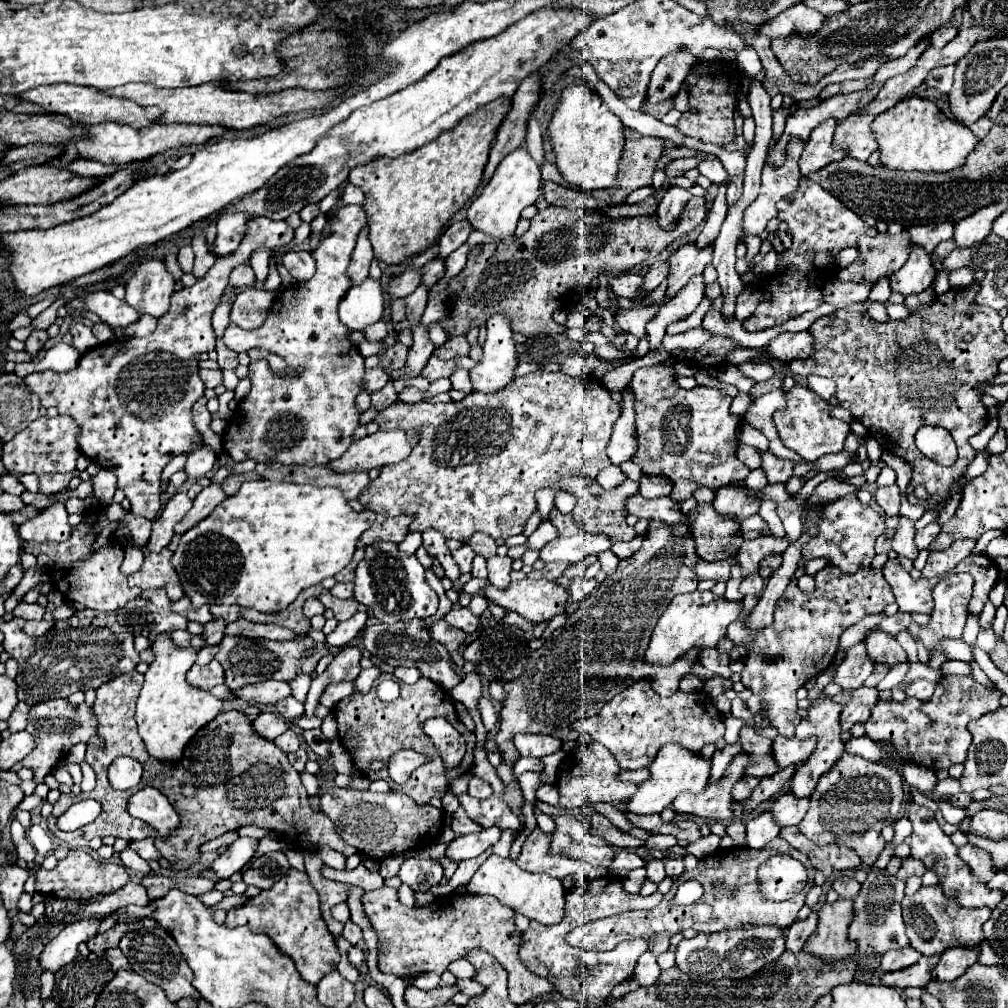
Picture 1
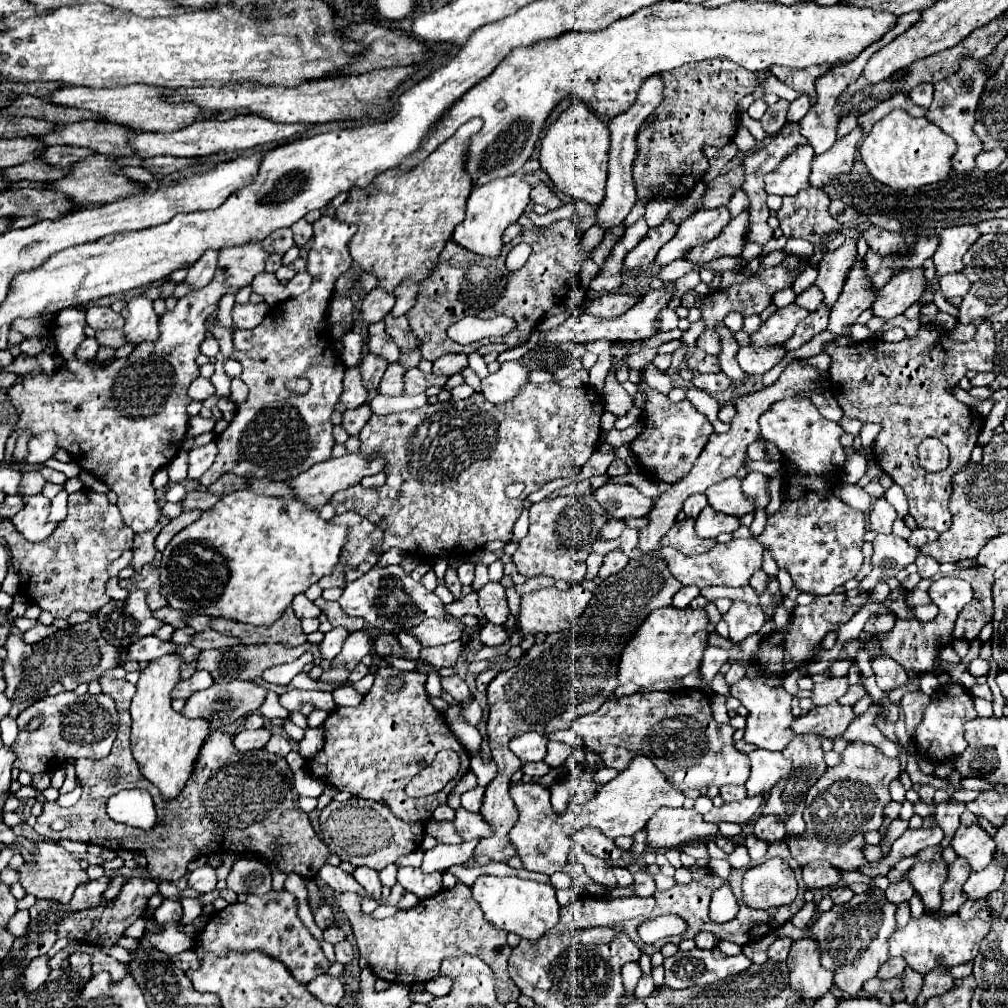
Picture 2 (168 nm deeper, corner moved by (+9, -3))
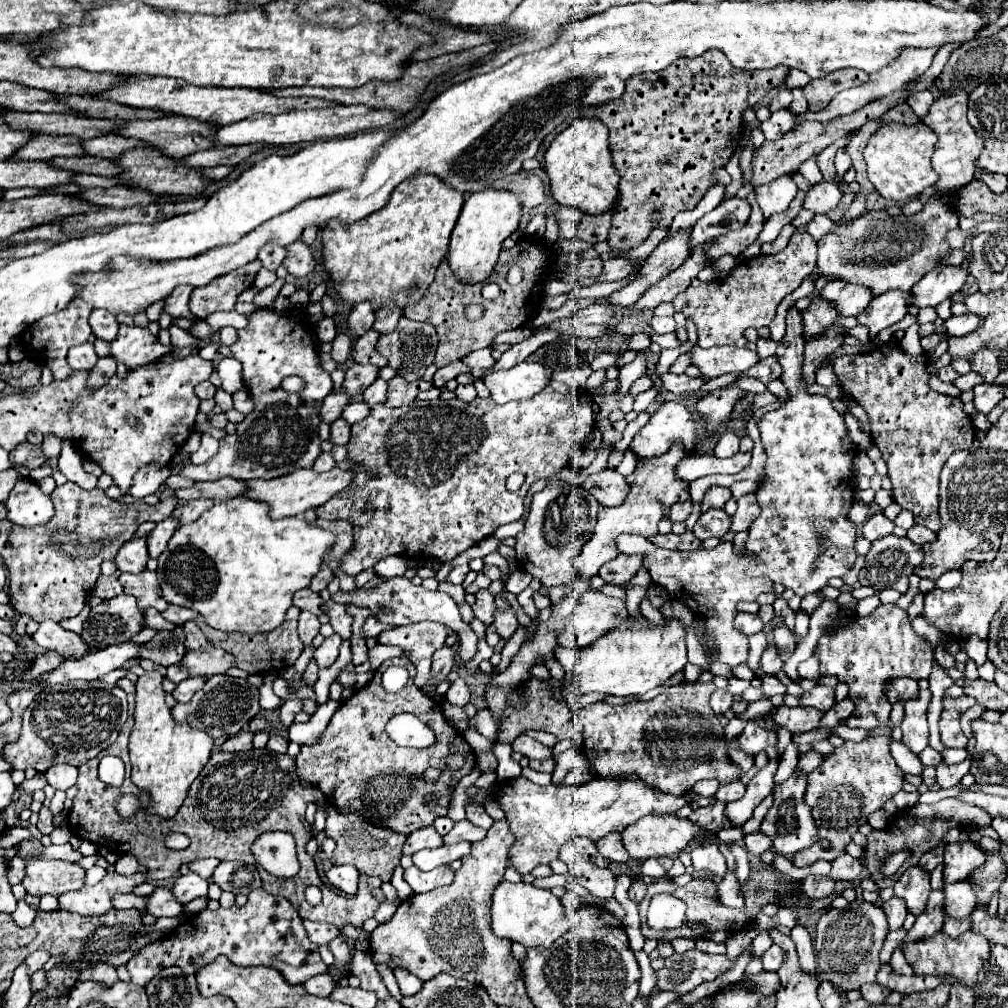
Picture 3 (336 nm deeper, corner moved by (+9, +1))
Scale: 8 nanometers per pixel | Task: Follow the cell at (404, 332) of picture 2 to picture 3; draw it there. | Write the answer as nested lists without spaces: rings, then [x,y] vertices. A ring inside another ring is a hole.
[[[401,317],[393,333],[379,337],[377,349],[389,359],[389,365],[395,367],[399,375],[407,381],[417,381],[433,363],[437,343],[437,331],[431,323]]]

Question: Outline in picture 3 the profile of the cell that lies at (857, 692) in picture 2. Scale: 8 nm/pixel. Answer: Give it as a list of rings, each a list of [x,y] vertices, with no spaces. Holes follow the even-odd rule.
[[[845,697],[843,701],[839,701],[839,703],[833,707],[833,711],[835,711],[835,715],[837,715],[839,719],[849,717],[849,715],[853,713],[853,709],[855,709],[855,703],[853,703],[849,697]]]

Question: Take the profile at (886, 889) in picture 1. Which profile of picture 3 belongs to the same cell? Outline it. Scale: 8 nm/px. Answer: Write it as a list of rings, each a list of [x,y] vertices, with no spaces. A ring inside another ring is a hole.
[[[855,901],[853,907],[827,909],[817,923],[815,957],[817,975],[823,981],[831,981],[839,991],[859,989],[865,983],[873,983],[881,967],[879,951],[887,937],[889,923],[883,907],[869,907],[865,901]]]

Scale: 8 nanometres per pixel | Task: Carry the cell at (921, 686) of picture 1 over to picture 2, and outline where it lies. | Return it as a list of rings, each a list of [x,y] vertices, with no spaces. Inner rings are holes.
[[[907,691],[901,699],[901,707],[905,713],[905,727],[907,727],[907,735],[911,739],[915,739],[915,727],[921,723],[923,719],[923,711],[925,707],[931,703],[929,695],[921,693],[921,691]]]

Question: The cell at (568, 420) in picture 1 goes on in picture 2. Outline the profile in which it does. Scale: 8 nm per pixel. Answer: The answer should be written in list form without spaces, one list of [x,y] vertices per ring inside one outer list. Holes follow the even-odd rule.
[[[553,381],[543,385],[529,383],[511,403],[503,405],[487,403],[481,393],[473,393],[463,401],[451,399],[415,411],[371,415],[359,433],[359,451],[369,457],[381,455],[385,459],[387,483],[375,489],[365,489],[361,485],[349,487],[335,493],[329,503],[335,507],[337,515],[355,511],[379,525],[383,529],[381,553],[397,547],[403,553],[425,559],[443,557],[445,553],[471,555],[495,539],[507,543],[511,541],[513,525],[521,515],[521,503],[529,493],[539,491],[553,479],[575,477],[581,471],[585,461],[597,449],[601,437],[599,419],[603,411],[601,395],[591,385],[569,389]],[[515,481],[525,483],[525,493],[517,499],[509,499],[505,497],[505,487]]]

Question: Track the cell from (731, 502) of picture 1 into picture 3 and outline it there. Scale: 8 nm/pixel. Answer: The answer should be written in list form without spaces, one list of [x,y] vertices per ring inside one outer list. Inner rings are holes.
[[[707,509],[701,513],[699,521],[693,527],[697,539],[705,541],[709,537],[723,537],[731,527],[731,517],[723,509]]]

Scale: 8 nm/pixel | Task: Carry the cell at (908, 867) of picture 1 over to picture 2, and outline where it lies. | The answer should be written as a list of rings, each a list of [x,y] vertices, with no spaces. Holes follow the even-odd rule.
[[[901,879],[899,883],[889,885],[889,889],[885,891],[885,897],[887,897],[889,903],[893,903],[893,905],[901,905],[901,903],[911,901],[913,891],[911,891],[911,887],[907,887],[907,881]]]

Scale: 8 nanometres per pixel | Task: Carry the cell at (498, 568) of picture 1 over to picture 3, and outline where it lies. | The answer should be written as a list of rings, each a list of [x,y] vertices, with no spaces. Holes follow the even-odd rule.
[[[503,593],[495,595],[495,605],[497,605],[497,611],[493,615],[493,625],[501,639],[509,639],[515,633],[515,629],[519,627],[515,611],[513,611],[511,603],[503,597]]]

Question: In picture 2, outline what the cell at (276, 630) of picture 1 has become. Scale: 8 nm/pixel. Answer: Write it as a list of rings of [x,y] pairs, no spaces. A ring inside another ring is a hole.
[[[205,629],[197,635],[193,635],[193,639],[191,639],[191,645],[197,647],[199,651],[203,651],[203,649],[221,649],[221,647],[229,647],[229,645],[237,645],[237,643],[239,643],[239,639],[219,635],[213,629]]]

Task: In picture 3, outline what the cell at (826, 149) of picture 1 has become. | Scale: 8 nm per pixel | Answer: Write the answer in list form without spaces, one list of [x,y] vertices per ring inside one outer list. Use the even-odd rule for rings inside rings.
[[[787,173],[771,183],[759,185],[755,189],[757,195],[757,203],[763,209],[765,217],[771,217],[773,213],[781,213],[789,207],[789,203],[793,201],[797,193],[797,185],[793,181],[793,173]]]

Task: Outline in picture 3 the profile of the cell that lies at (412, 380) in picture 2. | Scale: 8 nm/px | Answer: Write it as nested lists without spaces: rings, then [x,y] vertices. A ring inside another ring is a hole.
[[[397,375],[389,381],[389,395],[387,395],[385,405],[387,407],[409,405],[417,397],[419,391],[427,391],[431,387],[433,387],[433,383],[427,383],[423,379],[419,379],[419,383],[407,383],[405,379],[399,379],[399,375]]]

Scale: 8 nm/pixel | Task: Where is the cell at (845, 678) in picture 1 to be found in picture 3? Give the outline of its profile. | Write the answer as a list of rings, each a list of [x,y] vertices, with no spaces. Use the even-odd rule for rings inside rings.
[[[817,685],[813,691],[801,697],[801,705],[815,707],[819,711],[829,711],[835,703],[835,687],[831,685]]]

